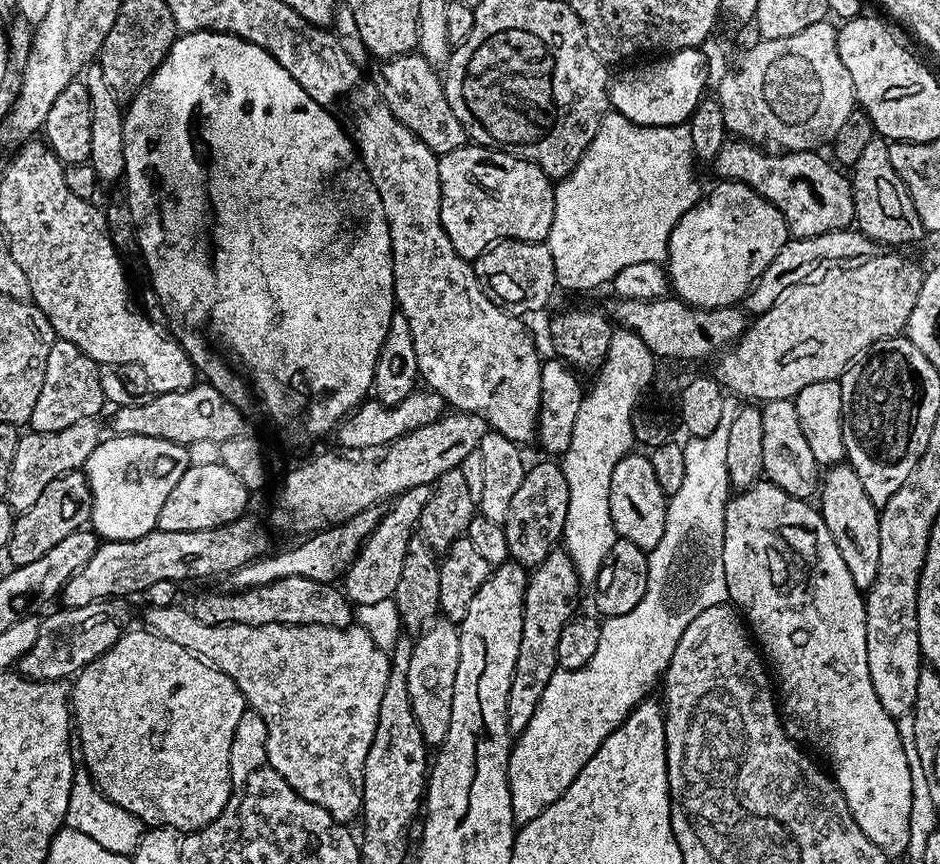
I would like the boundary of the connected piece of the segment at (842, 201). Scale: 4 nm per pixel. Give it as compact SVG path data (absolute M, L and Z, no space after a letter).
M729 138L718 150L714 161L716 172L721 181L738 180L741 184L749 184L764 200L770 203L783 214L784 221L788 224L788 231L793 237L801 236L810 238L818 234L826 234L830 230L847 228L855 221L854 198L852 197L851 179L835 163L826 161L820 157L819 151L811 152L780 152L777 154L772 150L750 144L739 138Z

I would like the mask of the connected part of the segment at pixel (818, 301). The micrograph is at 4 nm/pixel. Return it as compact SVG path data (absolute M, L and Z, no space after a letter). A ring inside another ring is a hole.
M883 254L869 256L847 266L829 267L823 274L786 290L782 298L770 306L770 310L755 317L734 347L715 361L715 379L729 393L737 392L732 394L745 396L748 402L792 400L798 390L811 386L813 382L839 380L840 375L861 359L873 344L901 335L907 329L910 310L914 310L914 302L918 302L918 290L922 290L924 274L923 267L919 268L904 256Z

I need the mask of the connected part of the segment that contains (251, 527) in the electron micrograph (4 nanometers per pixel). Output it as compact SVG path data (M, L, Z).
M245 514L238 520L210 530L159 530L137 540L106 540L96 547L94 558L64 584L63 607L90 606L90 602L111 596L132 598L156 582L204 580L207 576L224 576L265 555L269 529Z

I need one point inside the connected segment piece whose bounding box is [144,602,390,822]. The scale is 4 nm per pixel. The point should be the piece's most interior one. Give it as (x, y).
(318, 688)

